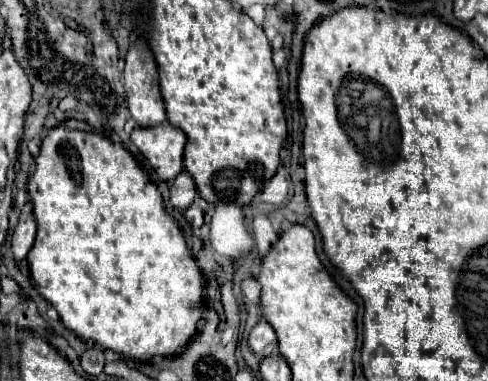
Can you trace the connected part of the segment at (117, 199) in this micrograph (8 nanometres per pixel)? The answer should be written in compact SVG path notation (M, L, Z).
M66 121L48 131L46 139L42 141L40 155L36 157L36 169L28 179L28 193L32 197L34 217L38 221L36 241L28 253L28 265L30 265L34 287L48 303L52 303L56 307L62 323L70 331L74 331L84 343L94 341L102 349L108 349L112 353L118 353L122 357L128 357L132 361L142 361L142 363L150 361L156 355L174 357L174 355L178 355L178 351L184 351L188 341L198 333L198 325L204 319L204 305L200 305L200 303L206 301L206 291L204 291L206 275L202 273L198 263L194 263L194 257L186 245L186 239L184 239L180 227L166 213L158 187L149 179L141 164L121 144L114 145L106 137L78 131L72 125L76 125L76 121Z

